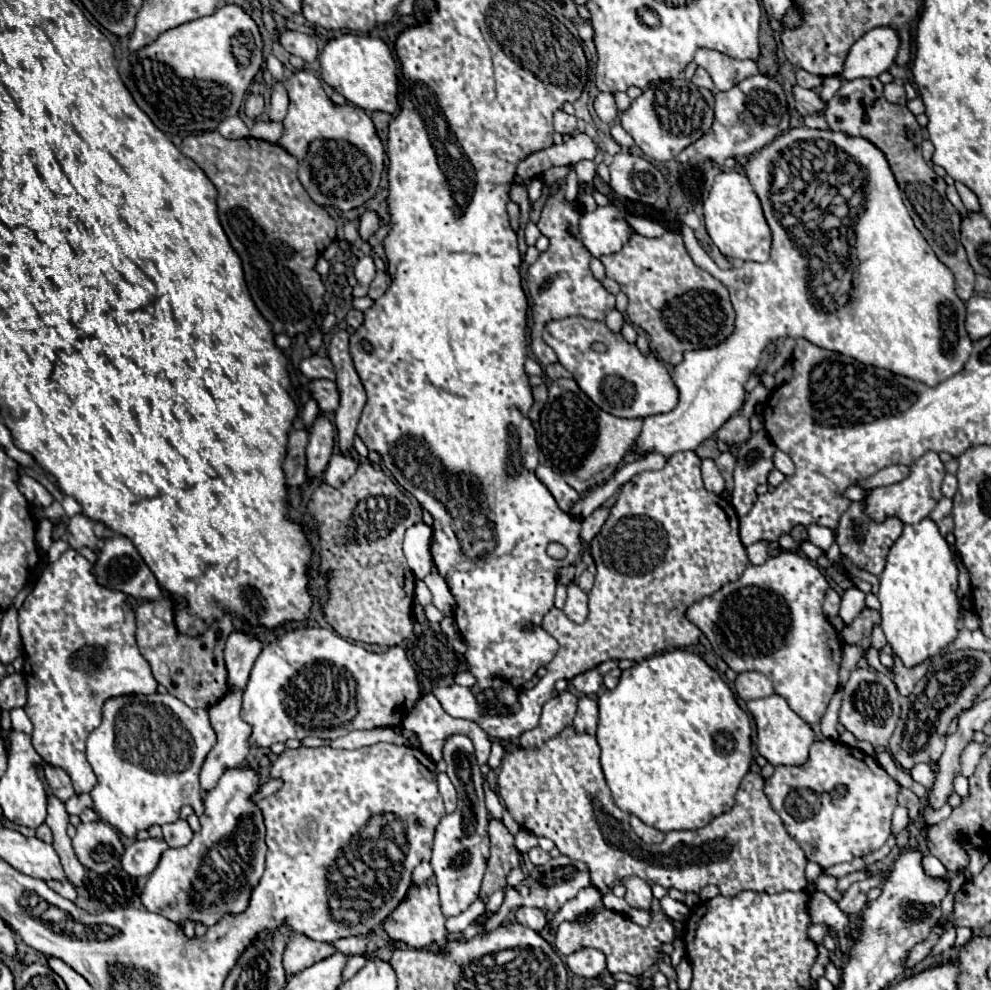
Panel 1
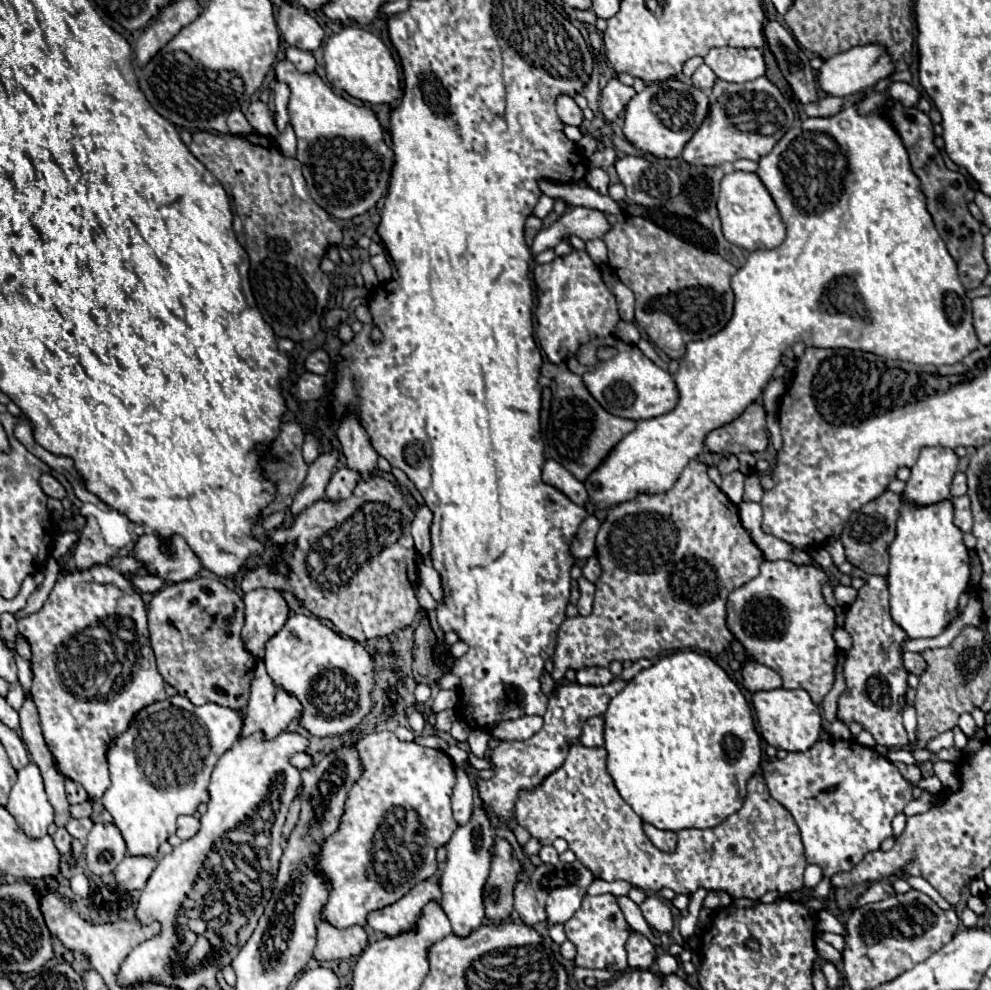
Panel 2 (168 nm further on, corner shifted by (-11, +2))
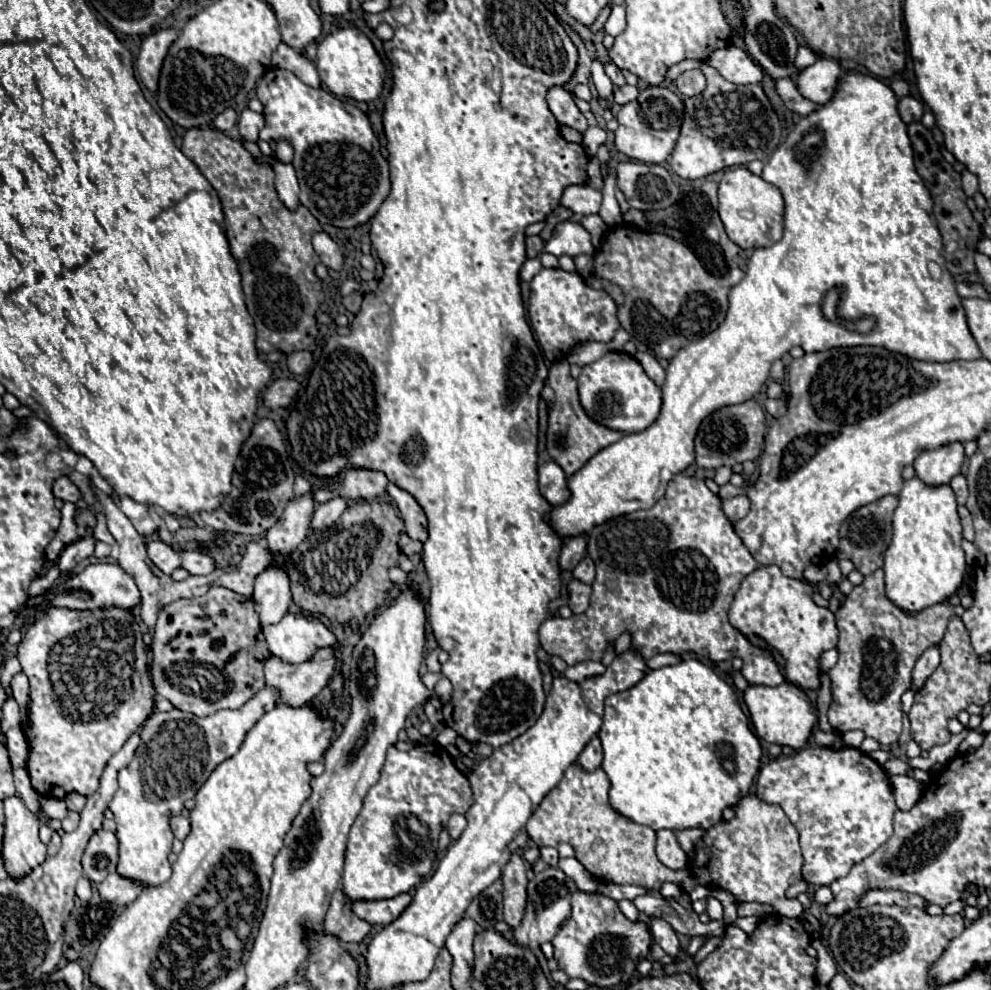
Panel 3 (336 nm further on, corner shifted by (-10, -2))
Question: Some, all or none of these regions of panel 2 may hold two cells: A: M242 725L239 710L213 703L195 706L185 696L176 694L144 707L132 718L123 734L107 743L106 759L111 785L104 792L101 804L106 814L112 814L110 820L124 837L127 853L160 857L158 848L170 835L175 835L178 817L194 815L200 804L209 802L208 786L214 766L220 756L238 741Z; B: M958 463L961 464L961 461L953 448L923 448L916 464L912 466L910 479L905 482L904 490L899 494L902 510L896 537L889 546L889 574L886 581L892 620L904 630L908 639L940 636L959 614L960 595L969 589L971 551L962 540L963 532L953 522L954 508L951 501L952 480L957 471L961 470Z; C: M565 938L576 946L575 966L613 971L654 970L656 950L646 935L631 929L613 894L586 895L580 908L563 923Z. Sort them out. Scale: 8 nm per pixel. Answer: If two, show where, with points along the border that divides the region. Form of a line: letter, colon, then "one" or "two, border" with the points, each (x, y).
A: one
B: two, border (950, 500), (944, 499), (922, 507), (902, 501)
C: two, border (632, 929), (624, 944), (626, 963), (629, 968)

